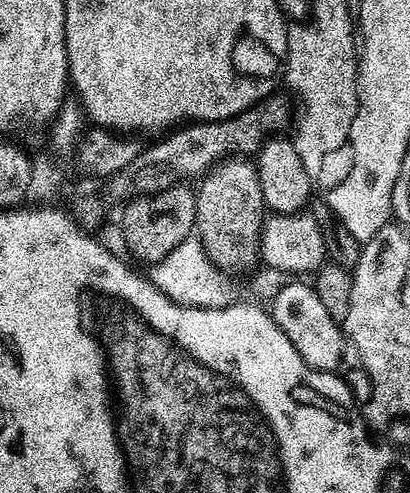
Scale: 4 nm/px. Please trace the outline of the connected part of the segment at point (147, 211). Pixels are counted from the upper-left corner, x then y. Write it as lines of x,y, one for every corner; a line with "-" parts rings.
178,183
163,192
142,194
129,199
119,224
128,254
137,260
154,265
190,238
197,221
196,192
186,184

